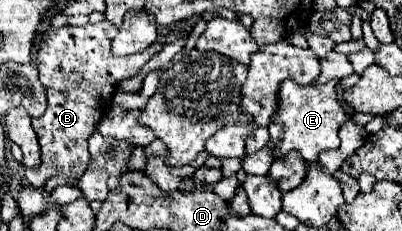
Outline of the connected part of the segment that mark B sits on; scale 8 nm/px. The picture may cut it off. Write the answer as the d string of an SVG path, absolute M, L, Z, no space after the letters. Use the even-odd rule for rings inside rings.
M107 20L99 24L85 24L83 28L69 26L47 32L47 38L37 52L37 68L39 78L47 88L49 104L45 114L33 120L41 146L41 166L25 170L25 176L33 188L45 186L45 182L53 176L65 174L79 178L79 174L87 170L91 162L87 140L111 108L119 82L133 78L165 46L165 36L159 36L151 48L135 56L119 58L111 54L111 40L115 34L117 26Z

